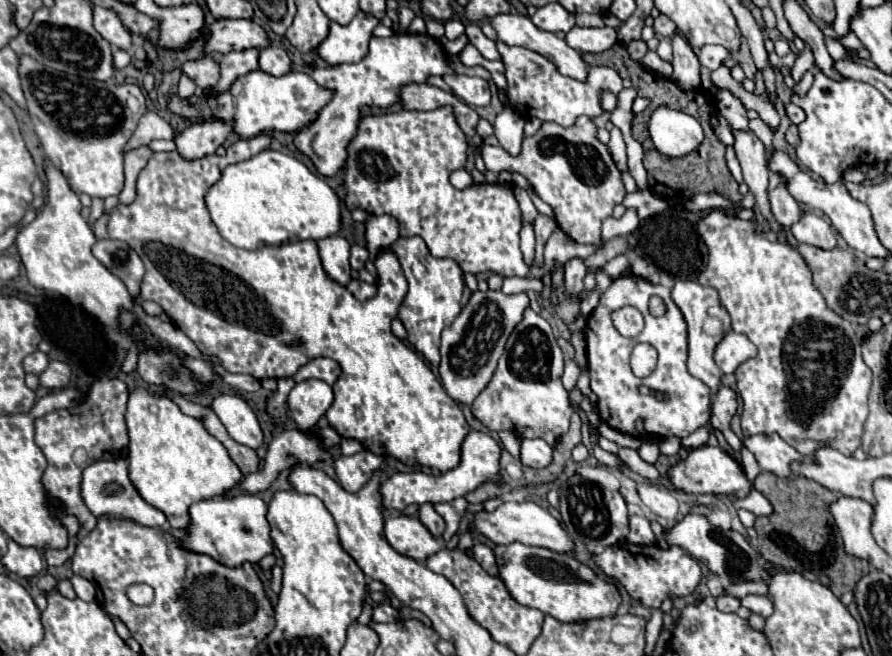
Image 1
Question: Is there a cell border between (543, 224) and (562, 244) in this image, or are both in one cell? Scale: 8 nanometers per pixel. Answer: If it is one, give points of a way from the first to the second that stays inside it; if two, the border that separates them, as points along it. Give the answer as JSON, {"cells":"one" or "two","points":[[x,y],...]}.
{"cells":"two","points":[[536,264],[542,266],[542,264],[544,263],[544,245],[546,244],[546,241],[549,239],[549,236],[553,233],[553,230],[556,227]]}

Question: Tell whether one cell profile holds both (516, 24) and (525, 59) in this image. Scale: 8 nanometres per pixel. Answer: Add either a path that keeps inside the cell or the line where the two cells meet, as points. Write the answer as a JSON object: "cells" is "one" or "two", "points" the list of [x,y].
{"cells":"two","points":[[500,39],[502,43],[509,46],[520,46],[533,50],[533,52],[541,53],[541,56],[545,58]]}

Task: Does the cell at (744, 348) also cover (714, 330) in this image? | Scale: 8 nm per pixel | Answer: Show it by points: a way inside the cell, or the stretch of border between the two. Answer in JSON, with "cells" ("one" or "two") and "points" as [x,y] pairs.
{"cells":"two","points":[[722,375],[722,370],[715,364],[714,351],[717,344],[723,339],[723,336],[732,329]]}

